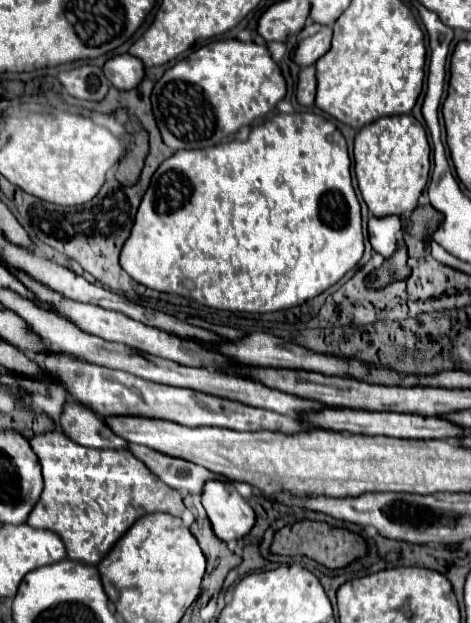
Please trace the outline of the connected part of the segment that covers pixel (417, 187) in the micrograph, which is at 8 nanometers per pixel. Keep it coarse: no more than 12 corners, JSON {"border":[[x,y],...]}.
{"border":[[412,114],[368,124],[354,172],[370,214],[410,214],[430,146]]}

